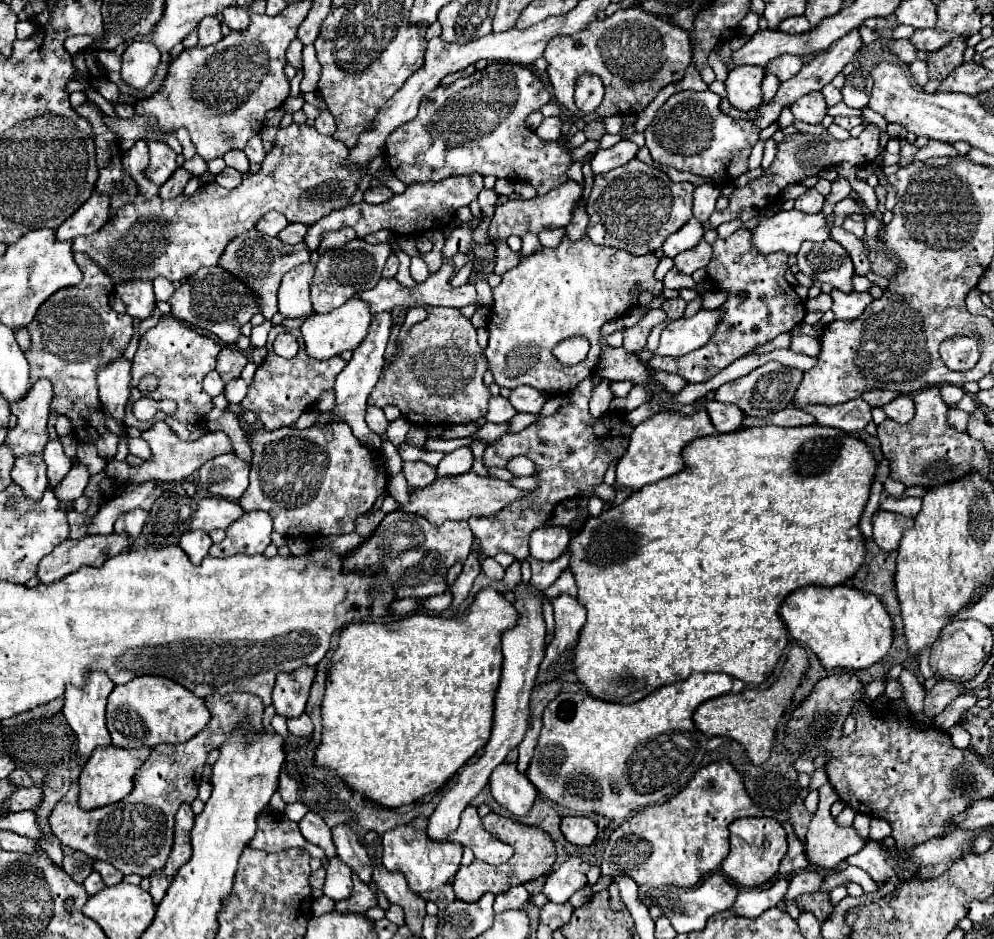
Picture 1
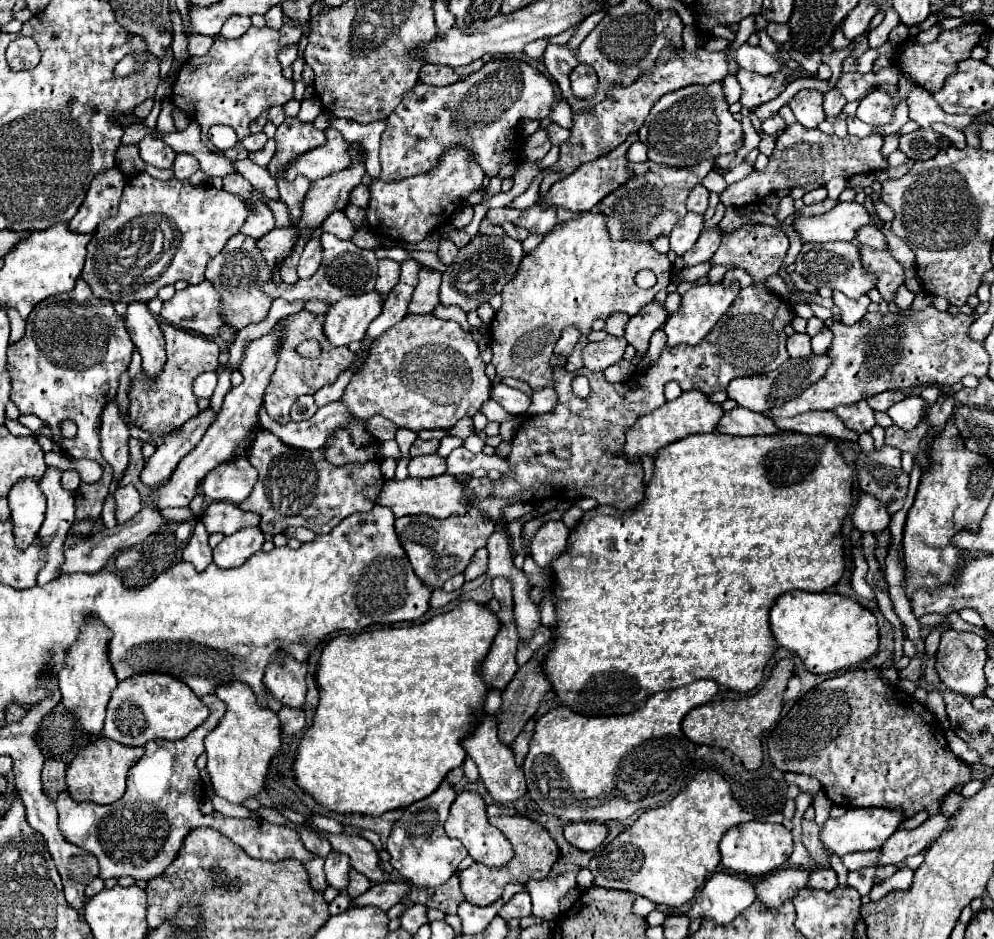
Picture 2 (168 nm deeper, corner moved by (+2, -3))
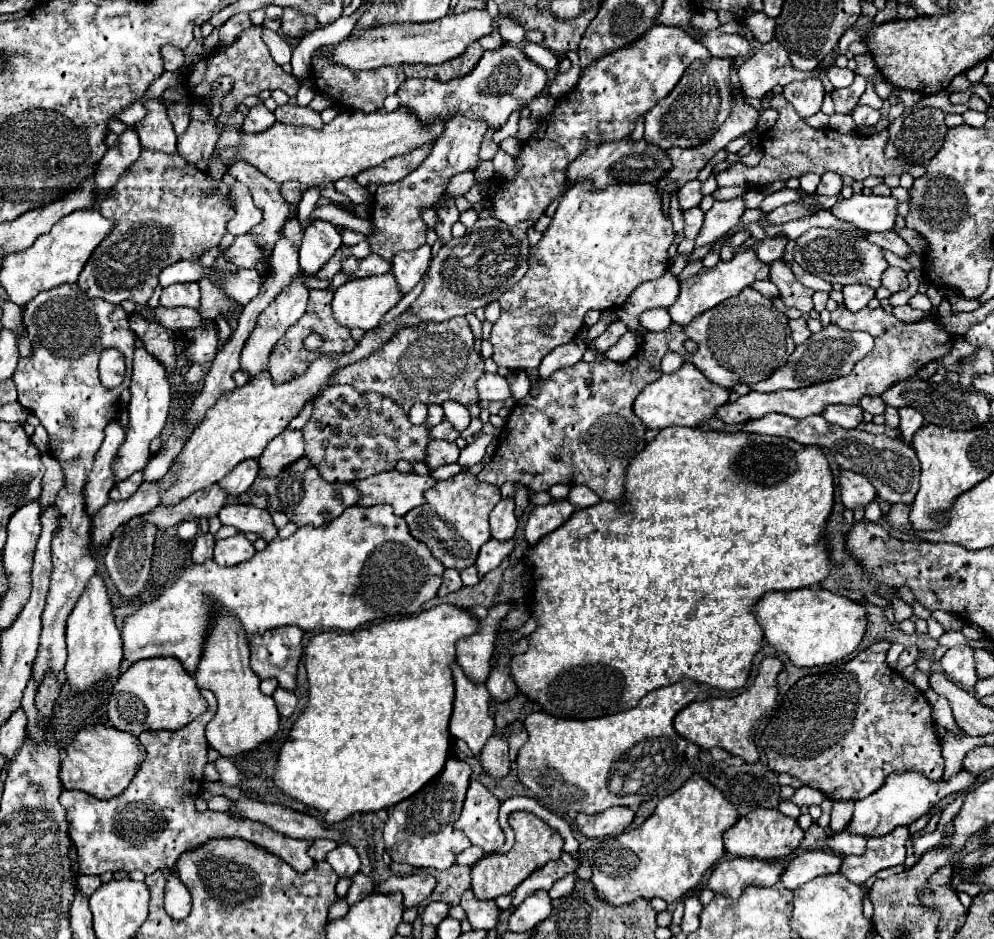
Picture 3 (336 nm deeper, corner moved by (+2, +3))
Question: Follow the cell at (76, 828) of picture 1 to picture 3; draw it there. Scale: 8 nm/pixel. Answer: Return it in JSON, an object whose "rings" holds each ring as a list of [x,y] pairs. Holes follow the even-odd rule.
{"rings":[[[200,691],[208,699],[208,711],[196,717],[188,727],[178,731],[144,731],[138,739],[146,747],[146,759],[138,773],[130,781],[128,789],[108,801],[100,801],[80,791],[64,789],[60,803],[66,809],[68,835],[78,849],[80,871],[84,875],[102,875],[106,871],[134,871],[154,873],[162,869],[166,873],[164,909],[174,919],[184,919],[190,913],[190,893],[172,873],[180,853],[194,849],[214,837],[240,837],[268,853],[284,859],[296,871],[306,873],[314,867],[314,859],[308,855],[312,841],[292,839],[268,829],[260,821],[248,821],[246,817],[234,817],[228,811],[198,811],[196,797],[202,789],[202,773],[206,765],[208,743],[204,729],[216,715],[216,697],[212,691]]]}

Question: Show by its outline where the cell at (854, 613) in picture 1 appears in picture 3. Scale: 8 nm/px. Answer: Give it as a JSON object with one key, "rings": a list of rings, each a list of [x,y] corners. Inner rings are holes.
{"rings":[[[822,587],[768,593],[754,605],[754,613],[764,629],[764,639],[778,651],[784,651],[798,667],[818,667],[844,659],[856,651],[868,627],[868,615],[862,603]]]}

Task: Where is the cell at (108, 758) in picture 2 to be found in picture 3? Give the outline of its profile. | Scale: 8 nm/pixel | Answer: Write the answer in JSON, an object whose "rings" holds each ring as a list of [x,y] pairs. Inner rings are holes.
{"rings":[[[88,727],[78,731],[78,735],[68,745],[66,757],[60,763],[60,781],[64,789],[78,789],[96,799],[112,799],[128,787],[140,763],[144,761],[144,755],[146,751],[142,749],[138,737],[114,727]]]}

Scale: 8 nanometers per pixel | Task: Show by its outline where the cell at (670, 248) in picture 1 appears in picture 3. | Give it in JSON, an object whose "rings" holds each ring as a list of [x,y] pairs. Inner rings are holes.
{"rings":[[[692,207],[692,209],[686,209],[682,211],[684,215],[684,237],[686,239],[696,239],[698,231],[700,231],[700,225],[704,221],[704,211],[700,207]]]}

